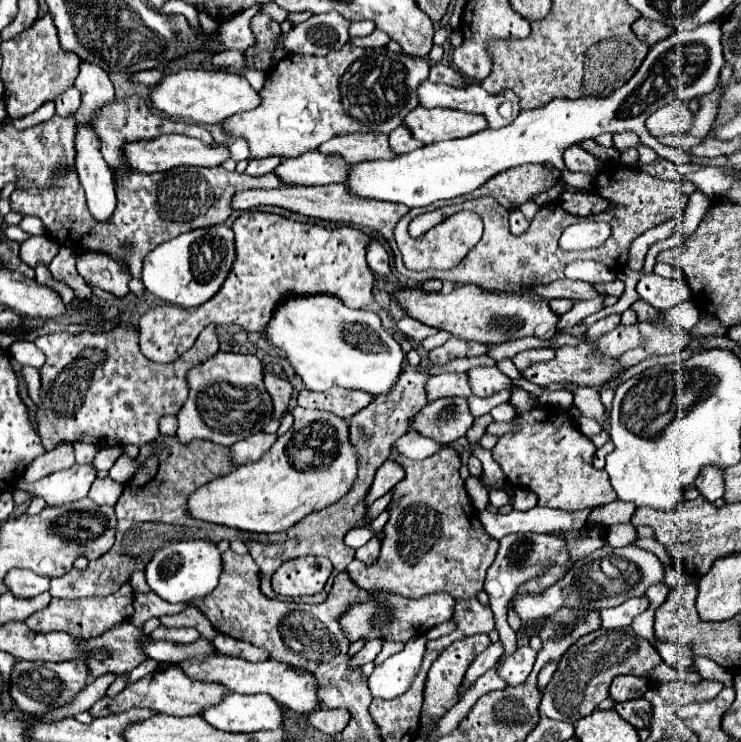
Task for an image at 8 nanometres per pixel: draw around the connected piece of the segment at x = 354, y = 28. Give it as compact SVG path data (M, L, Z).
M359 21L359 23L351 23L349 27L349 37L363 37L363 35L369 35L371 31L375 29L375 25L371 21Z

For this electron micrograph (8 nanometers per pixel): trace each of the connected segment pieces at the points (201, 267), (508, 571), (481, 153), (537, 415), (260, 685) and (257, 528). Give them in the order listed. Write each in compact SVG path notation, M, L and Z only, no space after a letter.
M213 225L205 229L195 229L193 233L185 233L181 237L169 239L149 251L143 259L141 281L147 291L155 293L167 303L179 307L199 307L209 301L227 279L235 261L235 237L231 227Z
M517 533L513 537L503 537L499 541L499 551L497 551L497 559L495 563L489 567L487 579L485 579L485 591L489 595L489 605L495 613L495 623L497 623L497 631L499 631L499 639L503 643L505 653L503 655L511 655L517 649L517 639L515 639L515 631L507 625L507 605L511 601L511 597L517 593L517 587L525 581L529 581L531 577L535 577L537 573L543 573L547 565L563 565L569 561L567 549L565 549L565 541L553 537L553 535L537 535L537 533Z
M707 23L693 31L675 29L669 37L651 47L643 65L631 79L605 99L553 99L545 107L521 111L519 117L505 129L483 129L463 139L423 145L421 149L397 155L393 159L349 165L347 179L343 183L351 195L361 199L421 207L431 205L439 199L455 199L459 195L467 195L505 169L525 163L549 161L560 169L561 179L568 185L591 191L592 177L586 173L568 171L564 165L563 151L585 139L595 139L601 133L621 133L629 129L633 129L639 135L641 143L651 147L660 157L673 161L675 165L687 164L690 163L690 156L651 137L645 121L663 105L663 101L677 99L679 95L685 101L691 101L693 97L711 93L719 81L719 71L723 65L725 59L721 53L721 29L717 23Z
M537 405L517 417L517 433L505 433L493 447L493 459L501 465L509 485L527 487L539 497L541 507L581 511L585 507L615 501L605 471L593 467L595 445L577 429L567 411Z
M215 653L205 661L185 659L177 665L185 671L187 677L193 677L195 681L219 683L231 693L265 693L265 695L273 697L279 705L283 705L287 709L293 709L297 713L311 713L315 703L319 703L315 677L309 677L309 673L301 673L301 669L287 667L287 665L277 663L273 659L263 661L263 663L251 663L251 661L245 661L245 659L239 659L239 657Z
M291 409L295 417L293 427L281 435L273 447L255 463L245 463L225 477L217 477L203 487L195 489L187 501L187 513L193 519L225 525L231 529L247 531L247 533L281 533L287 531L291 525L301 521L301 517L309 515L311 511L325 509L327 505L335 503L349 491L353 479L357 477L357 451L349 445L349 429L347 421L341 417L333 417L333 413L321 413L319 409Z

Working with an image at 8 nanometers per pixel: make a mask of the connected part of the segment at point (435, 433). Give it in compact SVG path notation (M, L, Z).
M435 401L425 405L421 413L413 419L411 427L425 437L433 437L441 445L449 445L469 431L473 425L473 415L467 401Z

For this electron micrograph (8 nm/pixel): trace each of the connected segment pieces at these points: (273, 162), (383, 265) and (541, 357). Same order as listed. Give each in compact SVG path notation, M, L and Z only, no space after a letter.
M275 155L265 157L265 159L249 159L245 173L247 175L264 175L274 171L279 163L281 163L281 159Z
M369 241L369 245L367 245L367 265L377 275L387 275L391 271L389 269L389 255L383 249L381 243Z
M529 349L529 351L517 353L511 361L513 361L515 367L521 371L521 369L525 369L525 365L531 365L531 363L537 363L537 361L549 361L549 359L553 359L553 353L555 353L555 349Z

